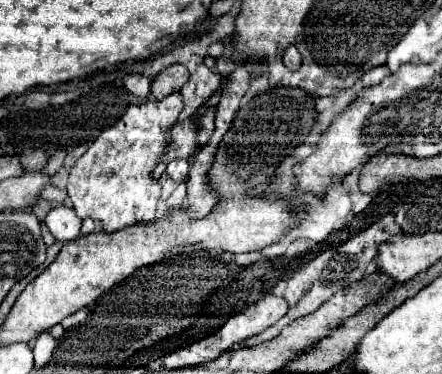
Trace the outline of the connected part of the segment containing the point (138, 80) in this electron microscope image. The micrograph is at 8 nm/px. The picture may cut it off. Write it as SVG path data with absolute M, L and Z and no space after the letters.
M129 73L123 77L123 83L127 87L127 91L131 91L137 97L147 97L149 95L149 87L151 87L151 79L139 73Z

